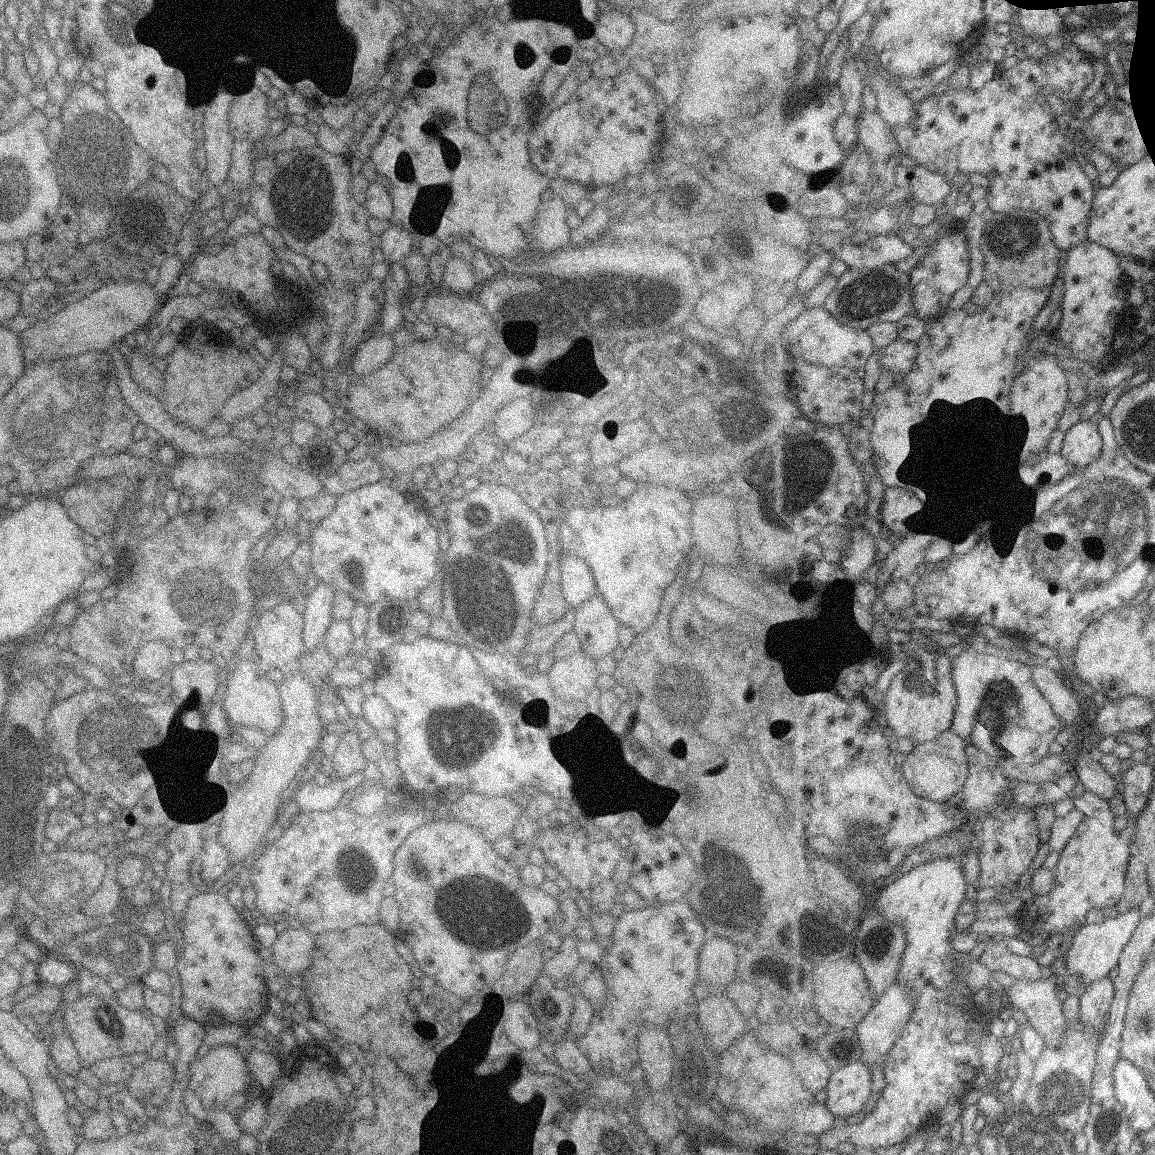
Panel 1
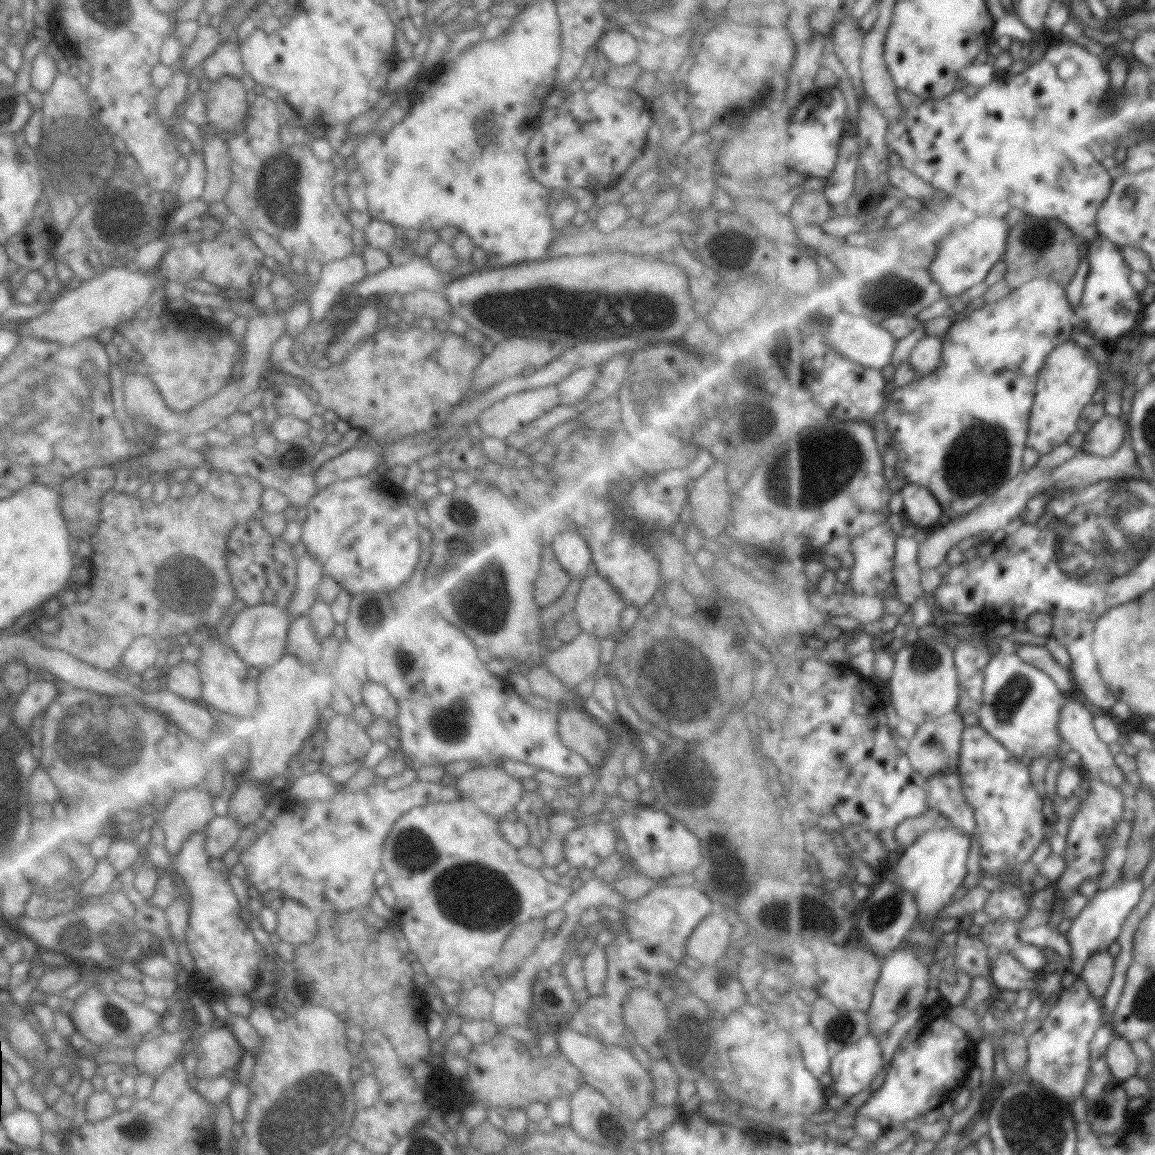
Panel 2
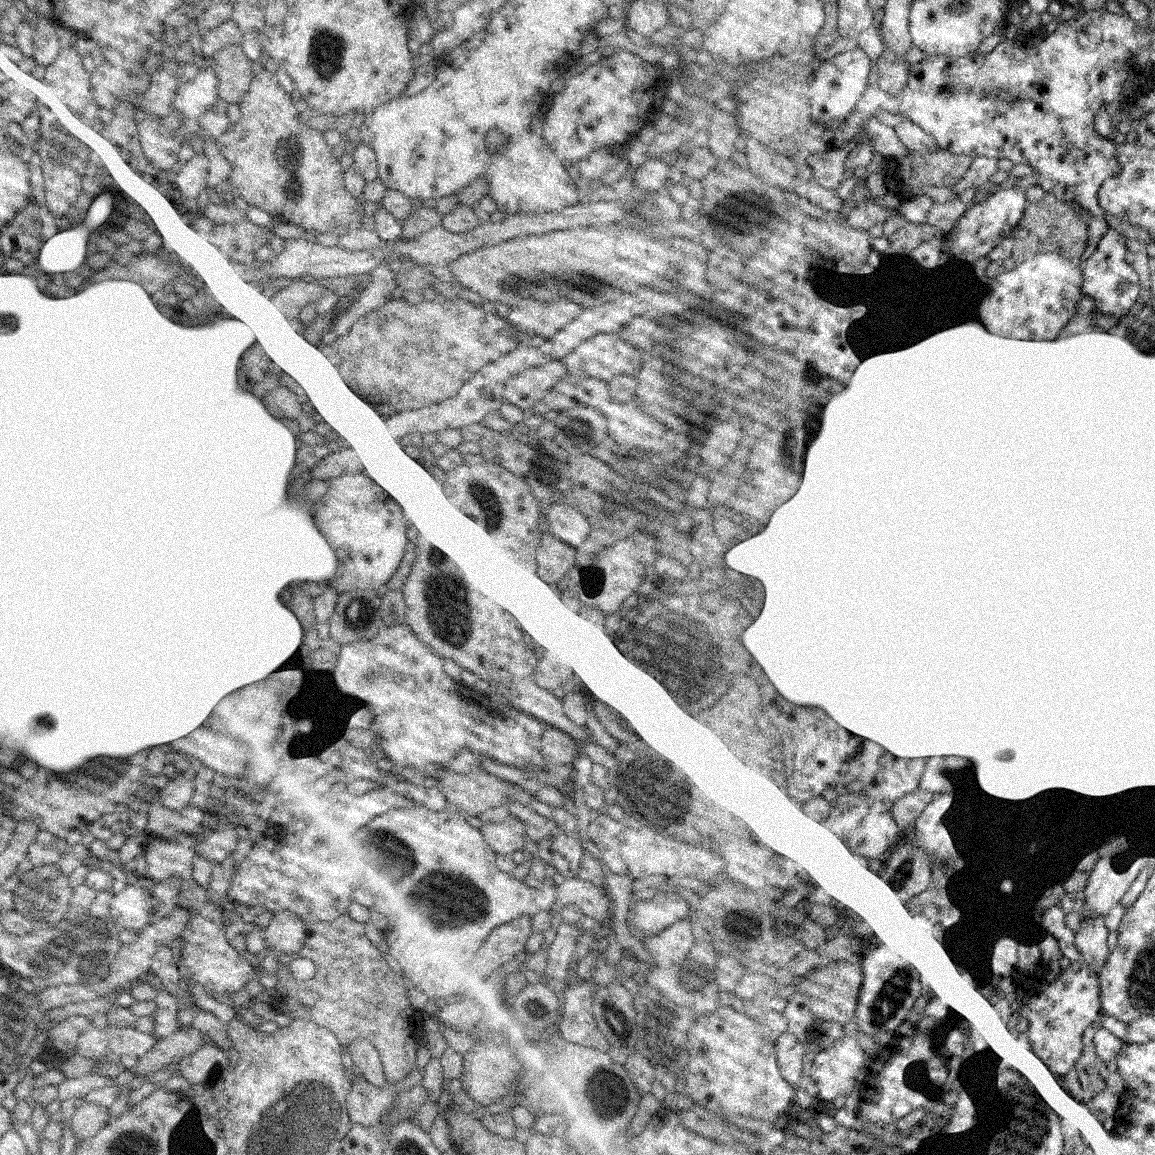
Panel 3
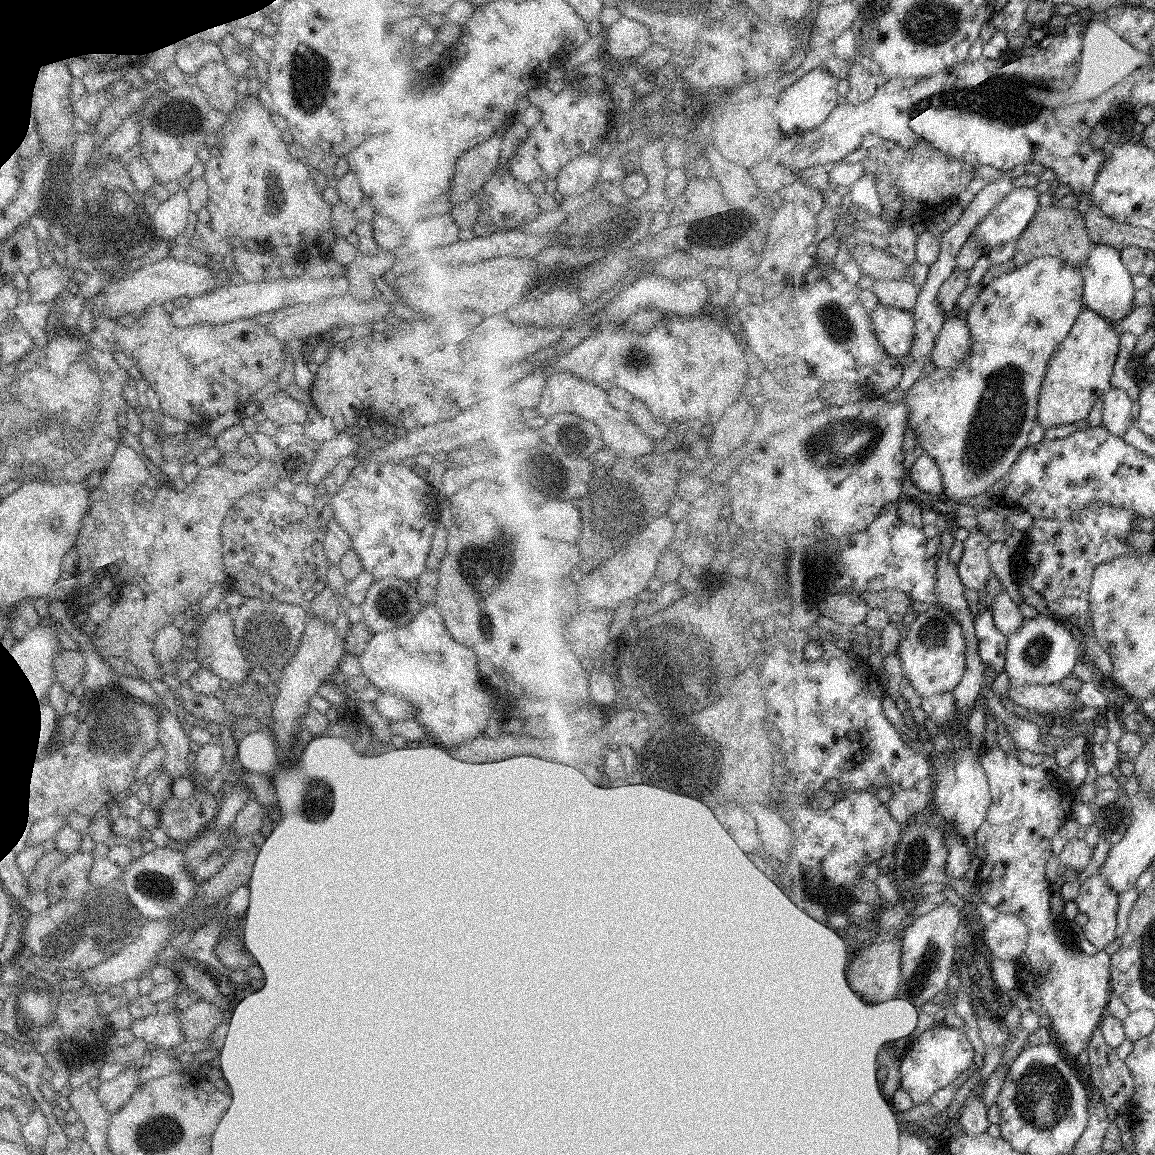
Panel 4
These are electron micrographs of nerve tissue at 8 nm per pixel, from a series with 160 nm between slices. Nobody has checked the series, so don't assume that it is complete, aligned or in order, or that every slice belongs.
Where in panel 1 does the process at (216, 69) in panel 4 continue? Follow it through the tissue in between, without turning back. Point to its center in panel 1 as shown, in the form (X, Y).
(248, 120)

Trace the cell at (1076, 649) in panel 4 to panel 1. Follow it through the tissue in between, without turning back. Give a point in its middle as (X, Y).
(999, 706)

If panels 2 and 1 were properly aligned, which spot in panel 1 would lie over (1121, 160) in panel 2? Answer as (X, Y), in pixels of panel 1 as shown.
(1104, 158)

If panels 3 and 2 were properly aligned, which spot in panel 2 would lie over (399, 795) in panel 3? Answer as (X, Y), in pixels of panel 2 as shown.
(424, 784)

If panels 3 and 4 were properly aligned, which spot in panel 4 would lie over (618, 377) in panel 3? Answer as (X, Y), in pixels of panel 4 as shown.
(618, 385)

